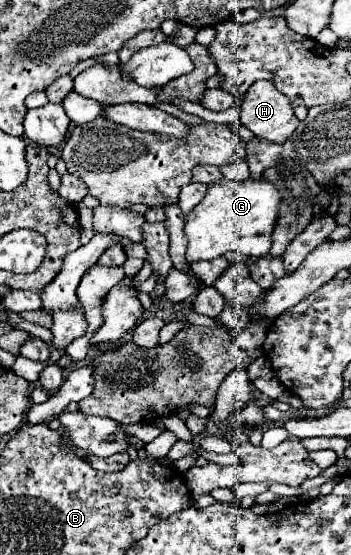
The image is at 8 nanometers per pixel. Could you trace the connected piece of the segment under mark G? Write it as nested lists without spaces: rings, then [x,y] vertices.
[[[246,179],[246,181],[220,181],[218,185],[208,185],[206,197],[186,215],[184,233],[188,239],[186,265],[200,259],[216,259],[228,251],[238,251],[246,257],[268,255],[270,233],[278,215],[278,191],[266,179]]]

